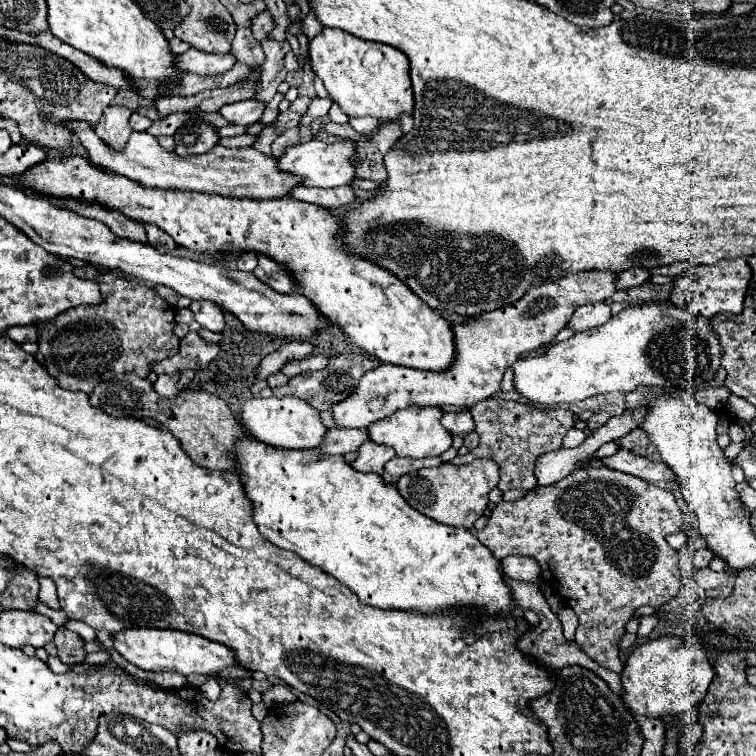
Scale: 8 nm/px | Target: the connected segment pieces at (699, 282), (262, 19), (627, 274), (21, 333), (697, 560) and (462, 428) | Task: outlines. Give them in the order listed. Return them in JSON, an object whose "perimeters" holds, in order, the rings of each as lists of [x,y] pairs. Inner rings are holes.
{"perimeters":[[[[745,258],[719,260],[709,266],[695,266],[695,268],[687,270],[675,282],[675,288],[671,292],[671,300],[673,300],[673,304],[685,306],[689,312],[693,312],[697,316],[713,318],[715,314],[723,314],[723,312],[741,314],[749,280],[751,280],[751,268]]],[[[263,10],[263,12],[259,12],[259,14],[257,14],[257,18],[253,20],[253,26],[251,26],[255,40],[257,40],[257,42],[265,40],[265,38],[269,36],[269,32],[273,30],[273,26],[275,26],[275,24],[273,24],[271,14],[267,14],[265,10]]],[[[631,268],[631,270],[625,270],[619,274],[617,278],[617,288],[633,288],[633,286],[641,286],[647,282],[647,278],[651,276],[649,270],[645,268]]],[[[35,325],[13,326],[7,330],[7,336],[17,344],[23,342],[39,342],[39,332]]],[[[707,548],[695,550],[695,552],[691,554],[691,568],[693,568],[693,570],[707,568],[709,562],[711,562],[711,558],[713,558],[713,552],[711,552],[711,550],[707,550]]],[[[463,410],[463,412],[447,412],[441,422],[443,422],[443,426],[451,434],[467,434],[467,432],[475,430],[475,422],[473,422],[469,410]]]]}

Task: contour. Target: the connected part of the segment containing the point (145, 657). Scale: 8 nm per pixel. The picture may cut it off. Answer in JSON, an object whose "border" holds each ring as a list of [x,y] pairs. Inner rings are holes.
{"border":[[[133,628],[121,630],[111,634],[115,650],[131,664],[139,666],[141,670],[151,672],[179,672],[183,676],[189,674],[217,674],[225,666],[235,664],[235,656],[231,656],[227,646],[219,646],[197,634],[187,634],[179,630],[147,630],[147,628]]]}

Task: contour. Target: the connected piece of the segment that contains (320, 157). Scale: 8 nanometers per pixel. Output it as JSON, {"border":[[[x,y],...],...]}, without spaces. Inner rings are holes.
{"border":[[[309,140],[285,150],[279,158],[279,168],[297,176],[305,178],[305,186],[319,186],[319,188],[335,188],[343,184],[351,184],[355,178],[355,164],[359,162],[355,144],[353,142],[323,142],[323,140]]]}

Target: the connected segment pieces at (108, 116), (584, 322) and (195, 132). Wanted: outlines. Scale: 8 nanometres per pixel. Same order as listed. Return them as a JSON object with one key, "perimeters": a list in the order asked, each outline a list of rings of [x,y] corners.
{"perimeters":[[[[107,106],[103,110],[103,116],[99,124],[95,124],[95,132],[101,140],[107,140],[111,148],[123,148],[123,144],[129,140],[129,134],[133,132],[129,126],[129,116],[133,112],[125,106]]],[[[605,302],[585,304],[573,312],[573,318],[569,320],[569,328],[573,332],[585,332],[589,328],[605,324],[609,318],[611,318],[611,308]]],[[[199,110],[187,114],[189,114],[189,122],[185,122],[175,134],[175,154],[193,156],[193,154],[209,152],[219,140],[219,130],[207,122],[197,122],[197,116],[201,114]]]]}

